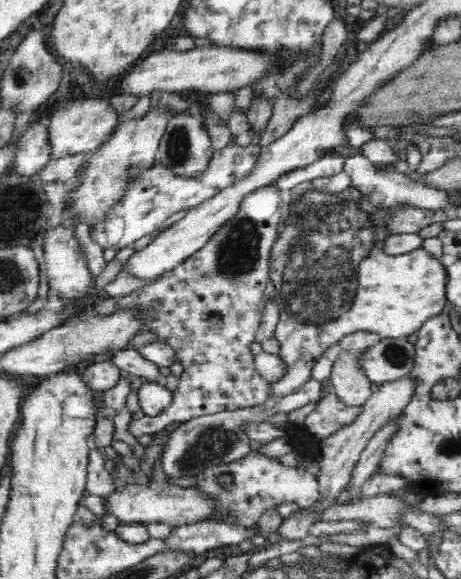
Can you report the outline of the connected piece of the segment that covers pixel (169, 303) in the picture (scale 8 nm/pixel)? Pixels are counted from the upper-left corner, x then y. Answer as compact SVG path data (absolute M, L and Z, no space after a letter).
M275 185L258 188L245 196L238 214L224 224L206 246L144 288L113 298L116 311L148 308L157 314L157 320L147 331L156 334L156 341L166 342L176 350L177 362L184 369L168 409L156 416L129 419L127 431L134 438L207 414L256 407L268 399L270 382L254 369L251 345L264 312L270 254L282 218L286 217L282 204L284 193Z

